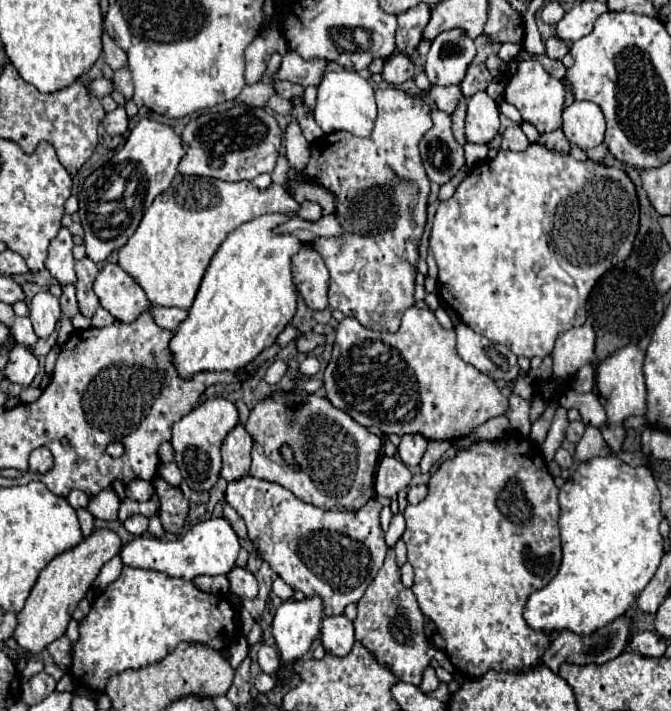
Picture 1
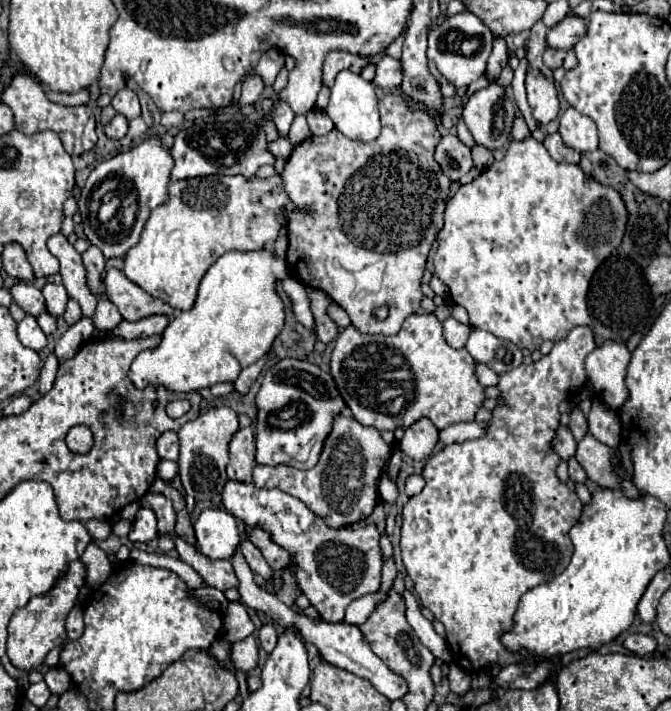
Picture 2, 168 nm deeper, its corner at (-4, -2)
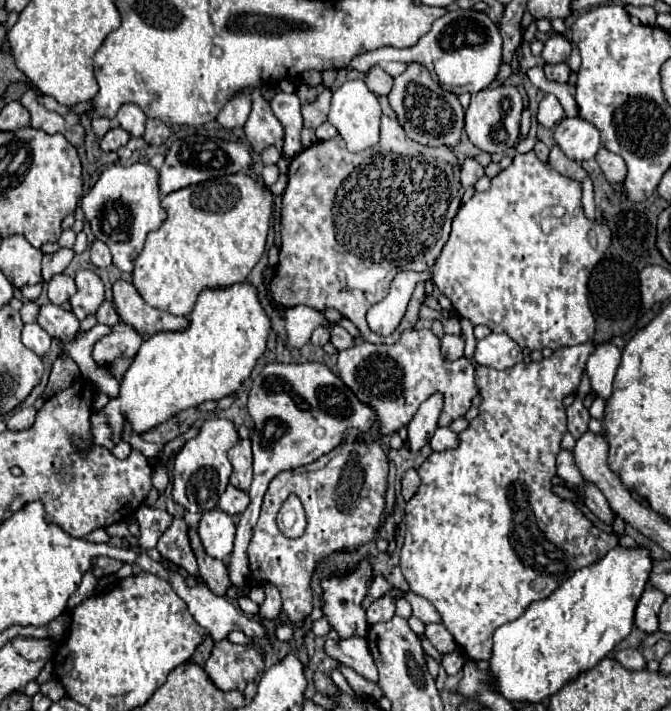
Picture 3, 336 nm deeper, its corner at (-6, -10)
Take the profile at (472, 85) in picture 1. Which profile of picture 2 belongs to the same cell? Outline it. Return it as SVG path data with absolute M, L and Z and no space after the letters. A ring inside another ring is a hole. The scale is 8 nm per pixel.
M496 36L494 38L494 50L492 50L492 56L488 60L486 74L496 78L496 76L500 76L500 72L502 72L502 68L506 64L508 64L508 44L506 44L506 40L502 36Z

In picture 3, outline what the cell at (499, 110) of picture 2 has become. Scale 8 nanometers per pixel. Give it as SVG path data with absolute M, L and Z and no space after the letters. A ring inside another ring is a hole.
M496 86L486 88L472 96L472 102L466 110L466 134L470 142L480 148L482 152L488 152L490 156L504 156L510 154L518 140L518 128L520 128L520 114L522 114L522 96L514 86Z

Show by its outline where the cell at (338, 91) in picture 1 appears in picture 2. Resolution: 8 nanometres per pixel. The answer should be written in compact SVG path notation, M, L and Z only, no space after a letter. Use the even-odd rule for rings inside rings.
M342 70L336 76L336 82L334 82L334 86L330 90L332 90L332 94L330 94L330 104L328 104L326 112L332 118L334 126L350 140L372 142L380 134L378 98L376 98L372 82L366 82L360 74L354 74L350 70Z

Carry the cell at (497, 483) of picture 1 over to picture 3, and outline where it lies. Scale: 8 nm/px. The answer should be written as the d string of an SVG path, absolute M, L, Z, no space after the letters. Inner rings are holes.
M584 342L584 344L560 348L550 358L544 358L542 362L530 362L530 364L520 362L520 364L516 364L508 370L500 370L500 372L494 370L494 368L486 368L486 366L476 364L476 384L478 384L478 390L480 390L480 396L482 396L478 418L474 418L470 422L470 428L460 434L460 446L458 448L446 450L446 452L434 452L420 466L418 474L422 478L422 484L420 484L418 492L412 496L412 500L406 504L406 518L404 518L406 520L406 536L404 536L404 546L402 546L402 554L400 554L400 568L402 568L404 578L410 584L410 590L418 596L426 598L428 602L432 602L432 606L442 616L442 624L454 636L454 640L460 646L462 654L466 654L474 662L490 658L490 654L492 654L492 634L494 634L496 628L500 628L502 624L512 622L518 616L522 616L530 602L550 596L560 586L560 576L564 580L570 574L574 574L578 568L594 564L610 548L614 548L618 544L618 540L614 536L610 536L608 532L594 526L570 500L564 500L564 498L560 498L552 492L552 478L556 476L556 454L562 448L560 442L562 442L562 436L566 432L566 412L564 412L562 400L568 394L572 394L574 390L578 390L582 374L584 374L584 364L586 364L586 360L592 352L594 352L594 344Z

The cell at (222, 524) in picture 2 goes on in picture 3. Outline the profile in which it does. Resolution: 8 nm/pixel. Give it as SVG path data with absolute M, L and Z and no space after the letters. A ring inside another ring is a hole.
M210 510L200 518L198 534L202 532L202 544L206 554L218 560L228 560L232 554L232 542L236 526L232 518L222 510Z

